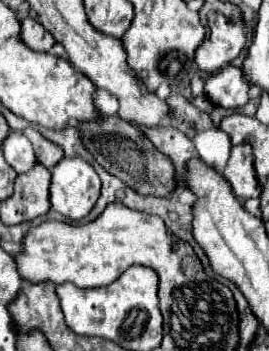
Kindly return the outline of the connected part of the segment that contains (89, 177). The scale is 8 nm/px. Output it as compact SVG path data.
M65 157L51 169L49 201L67 219L85 217L99 199L101 181L95 169L81 157Z

